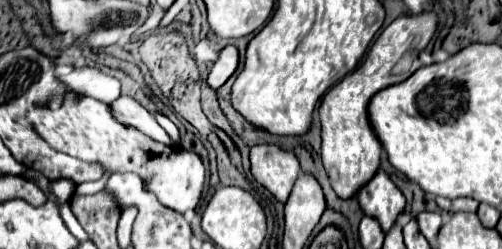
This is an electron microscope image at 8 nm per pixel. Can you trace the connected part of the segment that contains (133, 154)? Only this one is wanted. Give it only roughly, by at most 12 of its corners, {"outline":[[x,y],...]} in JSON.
{"outline":[[69,90],[31,126],[59,152],[105,174],[133,172],[175,212],[197,208],[195,152],[121,124]]}

